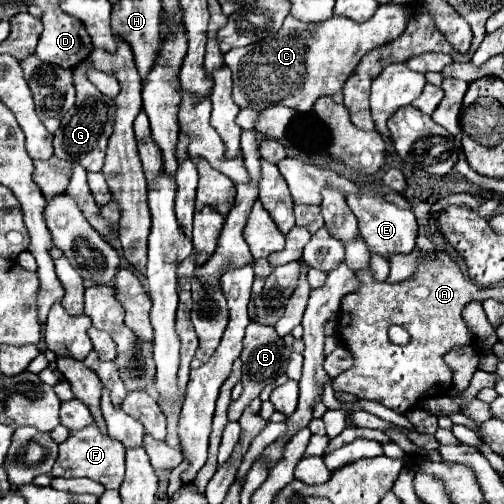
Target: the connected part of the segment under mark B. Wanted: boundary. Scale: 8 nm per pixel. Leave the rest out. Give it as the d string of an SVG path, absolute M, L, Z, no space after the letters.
M250 322L248 328L246 328L246 336L244 336L244 350L240 354L240 360L242 360L242 384L244 384L244 392L238 400L234 400L230 404L230 410L228 410L228 420L230 422L238 422L244 408L260 396L262 388L266 384L270 384L274 378L278 378L280 374L284 374L286 370L286 364L288 364L288 358L290 358L290 350L284 346L284 340L280 336L276 336L276 330L272 326L260 326L260 324L254 324Z

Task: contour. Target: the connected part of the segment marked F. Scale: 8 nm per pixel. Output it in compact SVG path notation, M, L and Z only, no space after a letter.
M96 424L72 432L62 444L58 460L54 462L52 476L62 478L90 478L100 482L104 488L120 488L124 480L124 444L104 434Z

